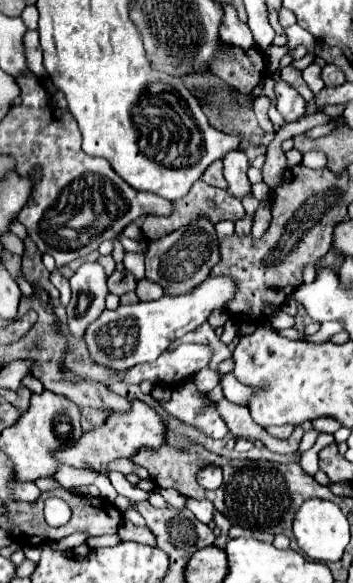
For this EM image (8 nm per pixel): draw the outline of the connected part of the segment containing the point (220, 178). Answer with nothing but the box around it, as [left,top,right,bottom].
[203,160,227,188]

